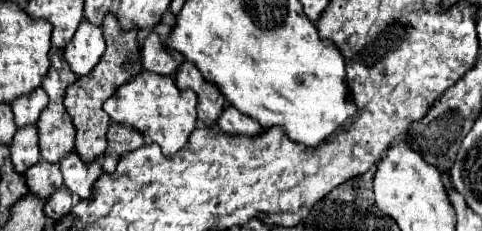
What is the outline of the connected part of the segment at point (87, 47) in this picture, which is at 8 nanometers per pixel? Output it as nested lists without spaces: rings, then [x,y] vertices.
[[[84,18],[74,38],[66,44],[64,58],[78,76],[84,76],[98,64],[98,60],[104,54],[104,48],[106,48],[106,42],[104,42],[102,26],[92,26]]]

